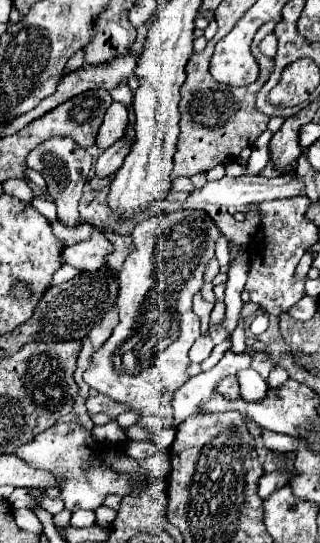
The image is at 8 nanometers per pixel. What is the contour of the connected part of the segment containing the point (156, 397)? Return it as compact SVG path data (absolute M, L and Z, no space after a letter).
M178 211L170 215L158 215L144 223L138 223L132 231L136 249L126 257L124 267L118 275L120 323L114 327L108 341L92 353L90 369L84 373L84 381L98 393L126 403L132 411L138 411L138 423L150 431L172 427L172 397L176 389L180 389L190 379L188 351L200 337L200 319L192 311L192 297L202 287L202 277L208 261L214 257L214 243L218 237L218 227L204 211Z

